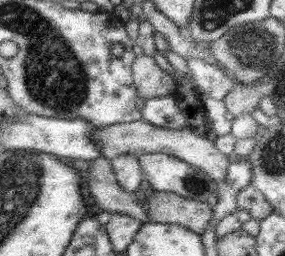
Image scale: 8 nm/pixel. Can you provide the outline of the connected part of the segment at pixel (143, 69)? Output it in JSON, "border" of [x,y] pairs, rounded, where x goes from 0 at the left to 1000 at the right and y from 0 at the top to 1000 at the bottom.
{"border":[[[484,211],[467,254],[470,316],[484,375],[505,395],[547,379],[618,379],[621,316],[554,246],[547,230],[509,211]]]}

